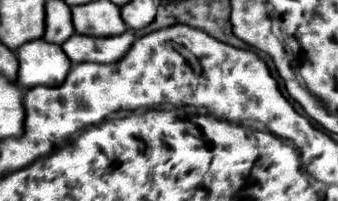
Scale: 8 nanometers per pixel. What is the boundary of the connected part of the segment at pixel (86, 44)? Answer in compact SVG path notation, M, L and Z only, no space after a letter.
M127 30L121 36L107 36L105 40L97 40L97 36L81 36L73 34L69 40L65 40L65 54L73 64L77 62L99 62L99 64L111 64L121 60L131 44L135 42L135 32Z

